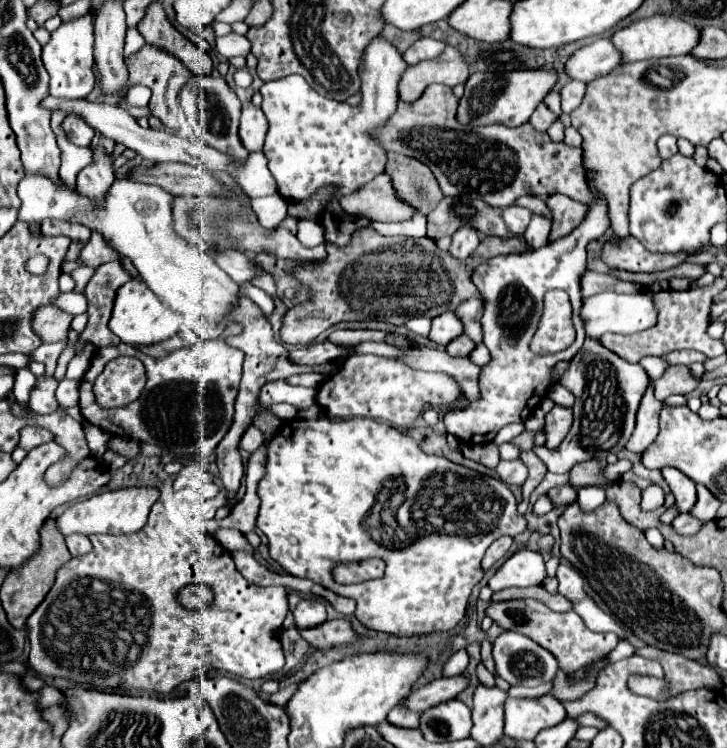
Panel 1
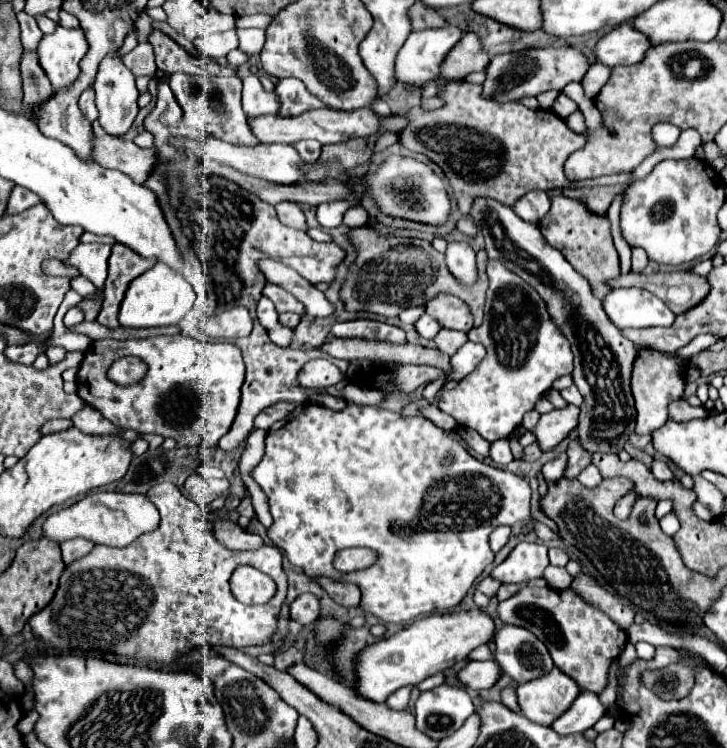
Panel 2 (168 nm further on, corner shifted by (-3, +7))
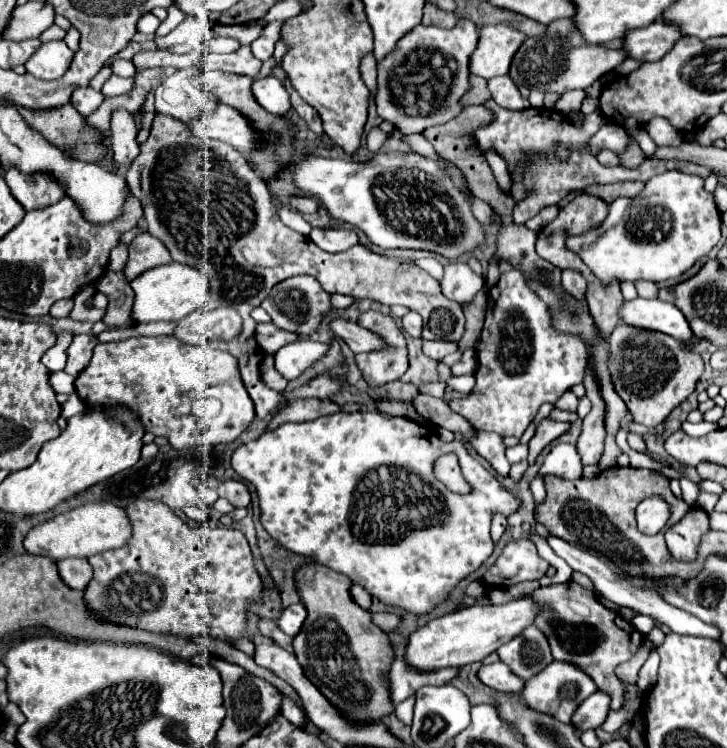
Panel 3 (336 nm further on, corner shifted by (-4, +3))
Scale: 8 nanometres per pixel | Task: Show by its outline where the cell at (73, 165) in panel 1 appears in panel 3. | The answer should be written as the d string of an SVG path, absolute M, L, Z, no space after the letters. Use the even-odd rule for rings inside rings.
M46 42L26 62L26 70L40 80L58 80L68 70L72 58L74 52L66 46L66 42Z

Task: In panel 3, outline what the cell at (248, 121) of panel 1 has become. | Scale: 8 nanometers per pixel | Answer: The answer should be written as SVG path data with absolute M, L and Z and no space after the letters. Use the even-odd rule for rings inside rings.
M274 76L254 80L252 90L254 90L254 96L256 96L258 104L262 108L266 108L270 114L284 116L292 108L290 106L290 94L286 92L284 84Z

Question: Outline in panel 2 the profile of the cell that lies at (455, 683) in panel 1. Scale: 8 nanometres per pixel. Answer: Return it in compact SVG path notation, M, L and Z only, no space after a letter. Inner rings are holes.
M495 660L489 662L467 662L455 676L461 686L467 688L491 688L501 674L501 668Z

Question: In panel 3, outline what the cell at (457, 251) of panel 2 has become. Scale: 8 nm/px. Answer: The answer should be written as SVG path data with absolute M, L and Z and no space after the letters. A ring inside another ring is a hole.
M452 260L444 268L444 278L440 280L440 286L448 300L454 300L460 306L466 306L480 292L480 288L484 286L484 280L476 276L466 262Z

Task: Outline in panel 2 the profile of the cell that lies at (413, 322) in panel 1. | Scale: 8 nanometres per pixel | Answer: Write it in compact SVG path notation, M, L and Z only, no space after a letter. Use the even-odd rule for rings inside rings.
M417 306L406 308L400 315L399 319L401 322L406 324L414 324L418 318L420 318L425 313L424 306Z

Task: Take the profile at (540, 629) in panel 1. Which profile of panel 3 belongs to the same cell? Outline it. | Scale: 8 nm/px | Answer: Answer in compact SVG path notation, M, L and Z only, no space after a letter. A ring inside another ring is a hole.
M574 580L558 586L538 588L536 592L532 592L532 598L540 606L536 626L548 636L554 660L572 662L588 672L598 688L612 696L612 710L620 710L624 704L624 686L614 674L614 668L620 662L630 660L638 652L644 636L632 626L632 622L624 620L618 612L602 606L590 590Z

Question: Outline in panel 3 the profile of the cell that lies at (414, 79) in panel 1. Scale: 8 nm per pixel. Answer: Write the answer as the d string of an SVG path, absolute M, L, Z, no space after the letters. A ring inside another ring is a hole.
M488 24L480 30L480 42L476 52L470 58L470 72L476 76L482 76L486 80L494 78L494 76L504 76L508 74L512 56L516 54L516 50L522 46L522 42L526 40L524 32L516 32L516 28L508 26L508 24Z

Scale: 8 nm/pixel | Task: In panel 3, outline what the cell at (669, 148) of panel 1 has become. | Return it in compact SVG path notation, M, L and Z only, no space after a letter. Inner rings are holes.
M652 118L646 124L646 130L658 146L680 146L682 144L682 134L676 128L672 128L672 124L668 124L668 120L664 118Z

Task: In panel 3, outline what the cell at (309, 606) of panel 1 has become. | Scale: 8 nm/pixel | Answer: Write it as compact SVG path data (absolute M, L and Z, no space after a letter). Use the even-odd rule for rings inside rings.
M300 602L292 604L282 610L282 616L278 618L278 628L288 636L296 636L300 632L304 618L306 618L306 608Z

